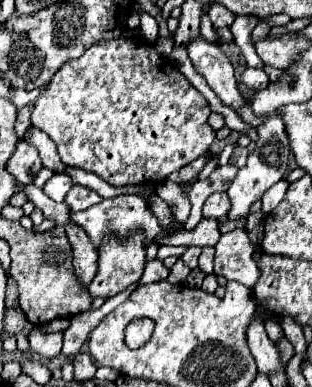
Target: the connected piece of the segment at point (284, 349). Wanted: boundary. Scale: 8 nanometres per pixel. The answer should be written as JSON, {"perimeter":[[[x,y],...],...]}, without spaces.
{"perimeter":[[[281,338],[279,342],[277,342],[277,350],[279,350],[279,356],[281,356],[281,362],[287,366],[289,364],[289,360],[293,358],[293,354],[295,354],[295,350],[293,350],[293,344],[289,342],[289,340],[285,340],[285,338]]]}

